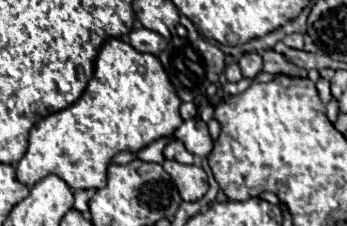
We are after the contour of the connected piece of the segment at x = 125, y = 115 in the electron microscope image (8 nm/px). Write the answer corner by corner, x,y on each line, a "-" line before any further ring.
109,38
97,56
95,74
81,98
69,108
45,116
31,128
29,148
17,164
17,180
21,180
27,186
33,186
41,178
57,174
73,190
103,188
107,184
107,166
111,164
111,158
117,152
139,152
147,144
171,136
183,124
183,118
179,116
179,104
181,100
173,84
169,82
165,70
161,68
157,56
137,52
129,42
121,38

